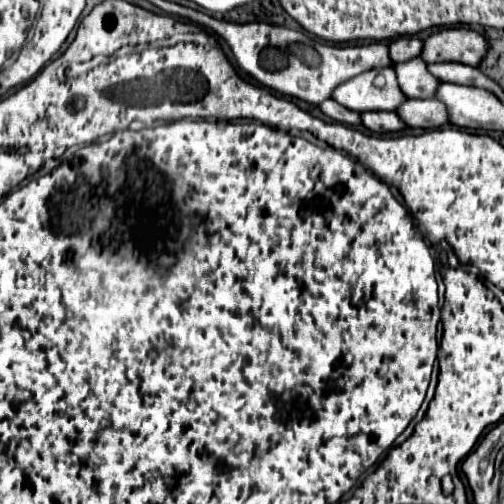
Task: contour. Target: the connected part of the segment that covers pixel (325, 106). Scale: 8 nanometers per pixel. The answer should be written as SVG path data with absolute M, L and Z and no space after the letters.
M326 100L320 104L320 110L330 116L332 120L340 122L340 124L350 124L350 126L358 126L362 120L360 120L360 114L354 112L354 110L348 110L344 106L340 106L336 100Z

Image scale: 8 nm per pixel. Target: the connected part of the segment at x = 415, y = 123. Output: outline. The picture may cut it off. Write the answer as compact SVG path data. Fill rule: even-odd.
M430 98L430 100L406 100L398 114L410 128L430 130L430 128L440 128L440 126L450 124L446 106L436 98Z

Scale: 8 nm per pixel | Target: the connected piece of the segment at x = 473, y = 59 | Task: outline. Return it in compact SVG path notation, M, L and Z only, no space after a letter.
M448 28L432 34L424 42L424 52L420 58L426 64L460 62L468 66L480 66L486 50L488 42L482 34L466 28Z

